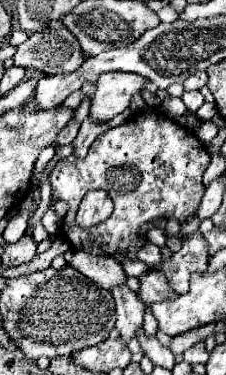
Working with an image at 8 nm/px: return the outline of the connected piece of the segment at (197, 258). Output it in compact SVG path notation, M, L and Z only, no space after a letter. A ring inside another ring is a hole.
M200 234L186 236L182 248L178 252L174 252L170 256L170 260L164 258L158 268L166 274L170 286L172 286L172 292L186 294L190 274L204 272L208 268L208 248L206 248L204 238Z

